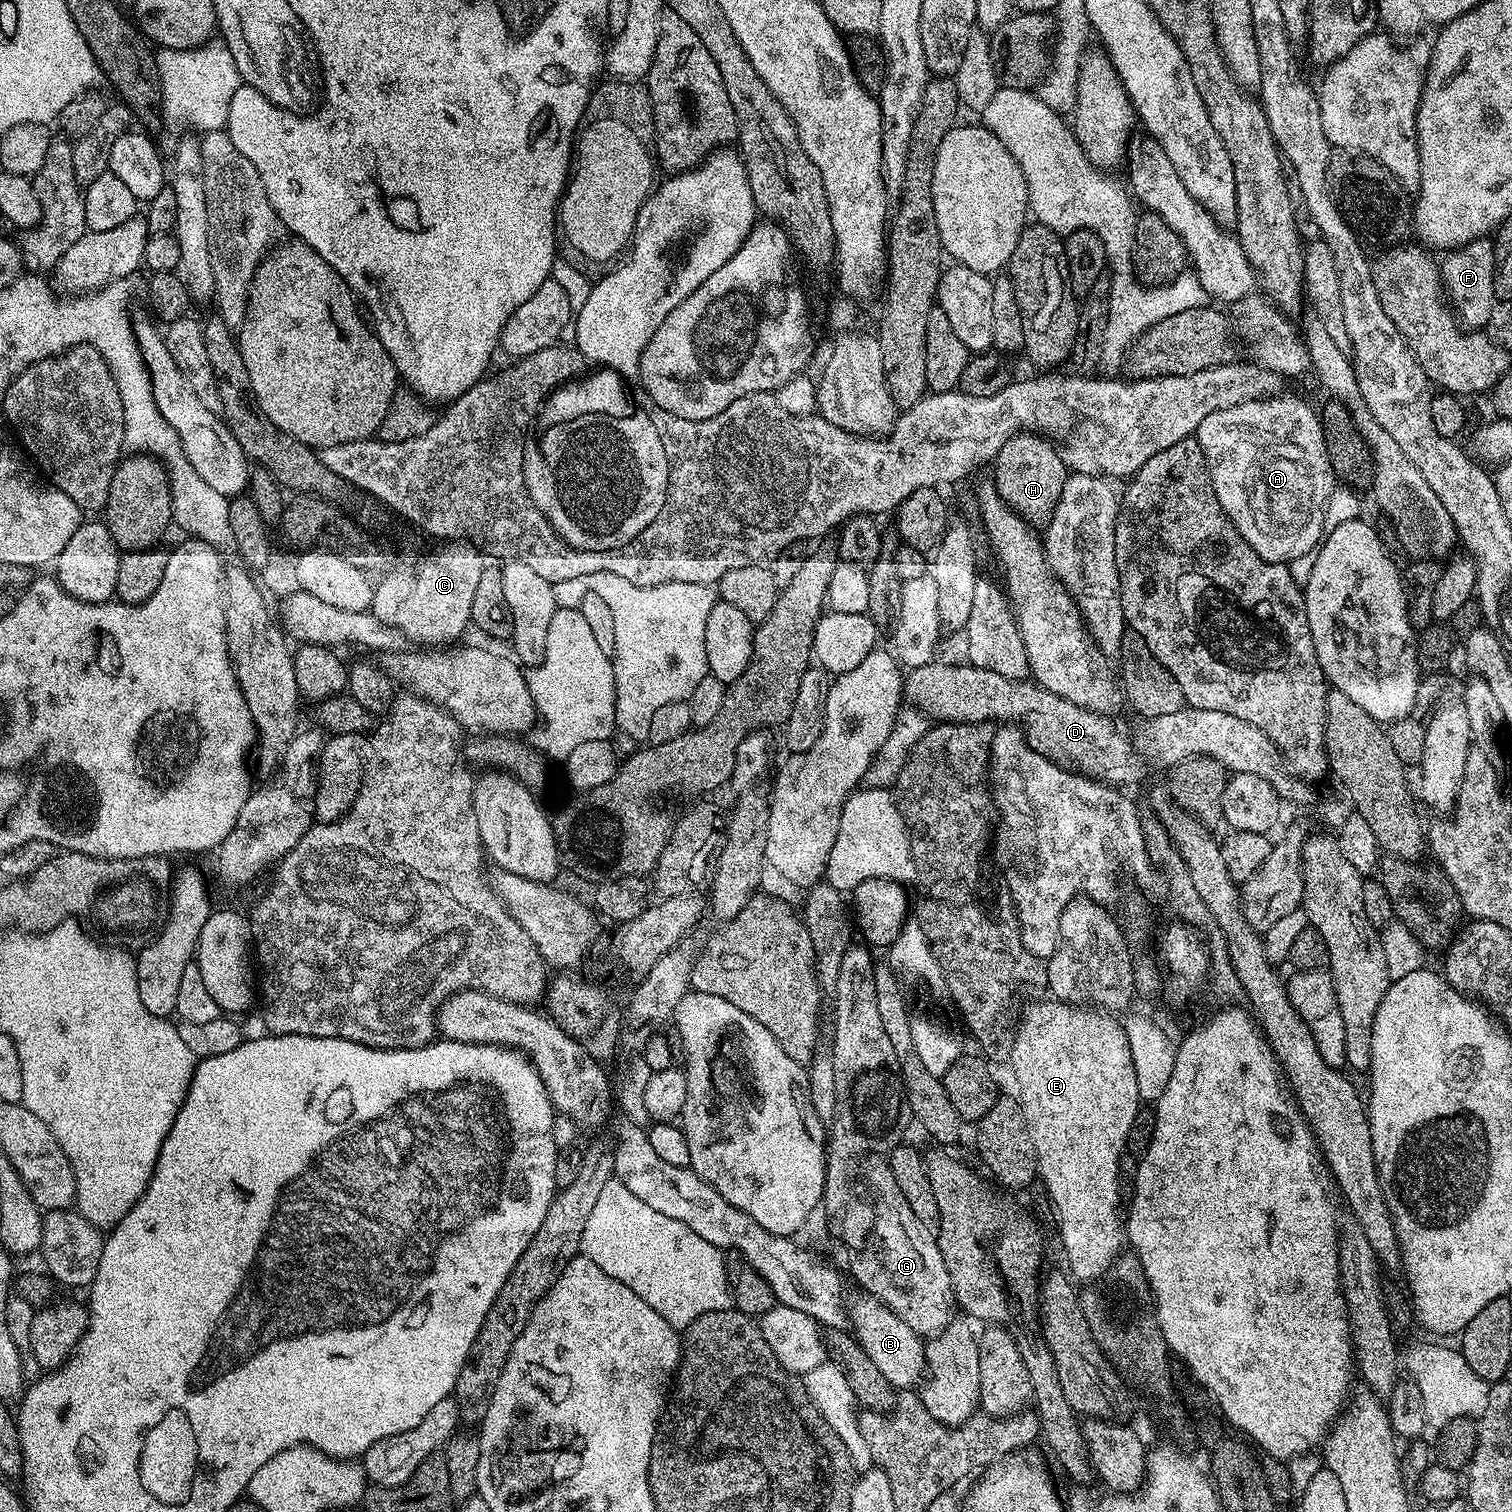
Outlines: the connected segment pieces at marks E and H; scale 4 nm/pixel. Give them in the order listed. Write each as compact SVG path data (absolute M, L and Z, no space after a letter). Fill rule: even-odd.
M1047 999L1029 1008L1027 1005L1021 1011L1010 1065L1016 1075L1018 1099L1024 1108L1026 1122L1032 1128L1038 1176L1041 1181L1044 1179L1060 1219L1060 1240L1068 1259L1067 1271L1077 1281L1096 1282L1112 1267L1121 1251L1122 1216L1116 1213L1120 1204L1120 1155L1125 1155L1130 1122L1134 1122L1142 1110L1142 1101L1123 1023L1104 1010L1085 1010L1063 1000Z
M1022 432L1019 436L1012 436L1006 446L998 450L994 467L996 492L1002 502L1006 502L1006 506L1010 506L1010 510L1018 513L1026 523L1033 526L1047 525L1062 494L1062 486L1070 475L1056 445L1042 436Z

